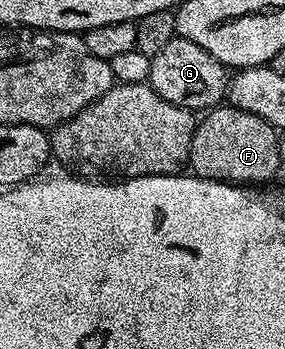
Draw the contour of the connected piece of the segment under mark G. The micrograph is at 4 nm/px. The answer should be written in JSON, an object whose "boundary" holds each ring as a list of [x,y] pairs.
{"boundary":[[[175,35],[163,50],[151,57],[148,85],[167,102],[190,110],[208,110],[218,107],[226,99],[231,76],[224,64],[220,64],[203,46],[187,42],[187,38]]]}

